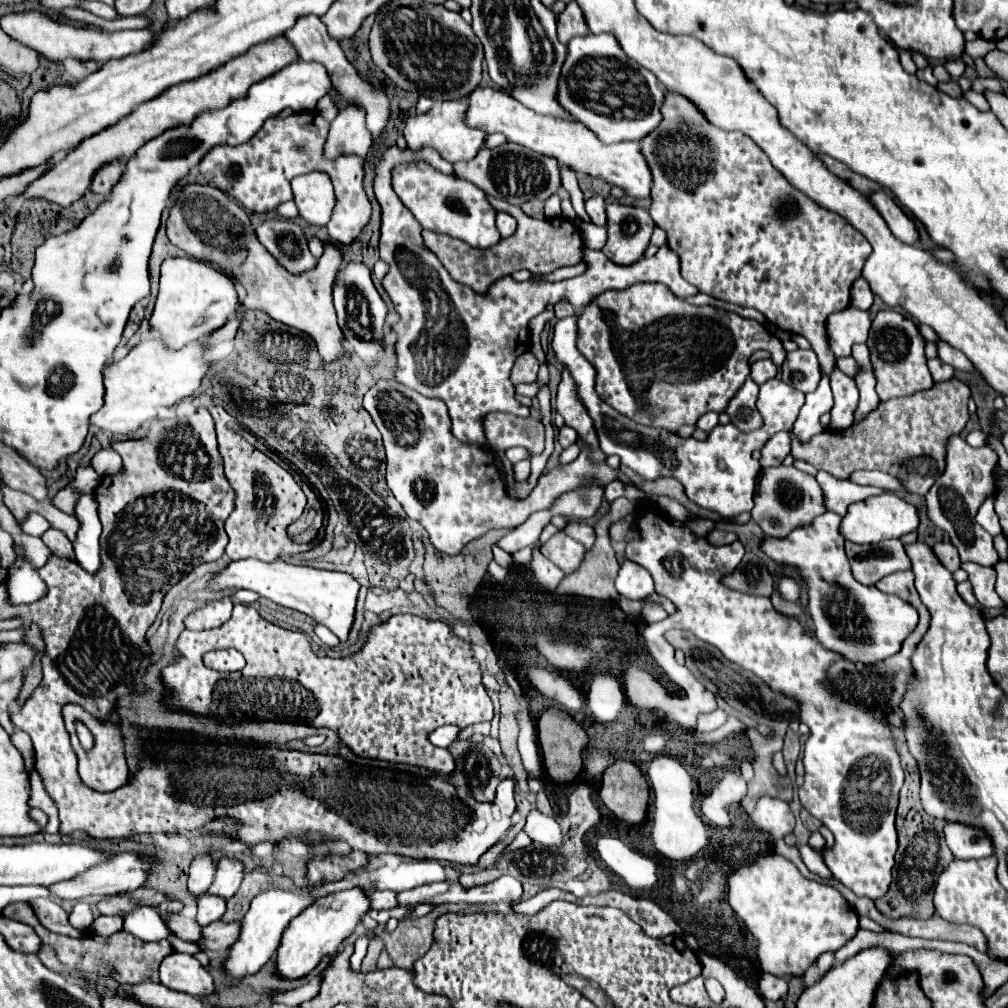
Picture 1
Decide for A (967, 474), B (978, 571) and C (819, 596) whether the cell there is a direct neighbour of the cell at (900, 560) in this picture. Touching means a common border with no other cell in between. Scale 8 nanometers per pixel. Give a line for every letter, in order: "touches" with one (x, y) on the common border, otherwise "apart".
A: apart
B: apart
C: touches (851, 569)

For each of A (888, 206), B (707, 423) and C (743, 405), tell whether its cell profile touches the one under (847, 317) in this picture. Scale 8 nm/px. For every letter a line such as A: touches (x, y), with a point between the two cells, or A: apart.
A: apart
B: apart
C: apart

